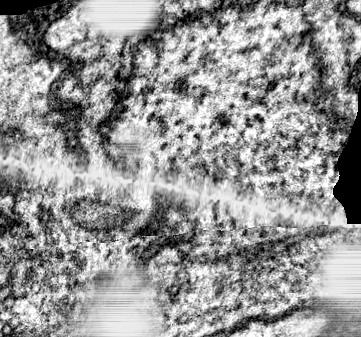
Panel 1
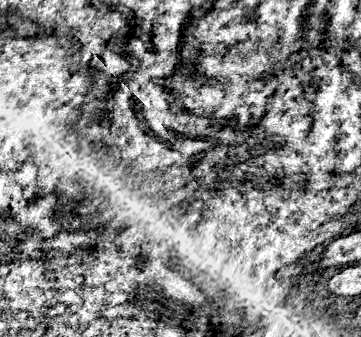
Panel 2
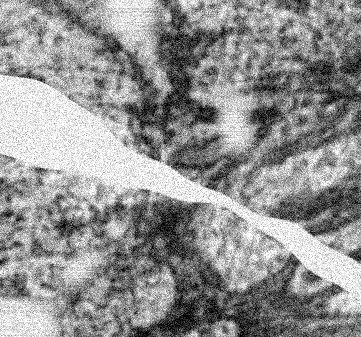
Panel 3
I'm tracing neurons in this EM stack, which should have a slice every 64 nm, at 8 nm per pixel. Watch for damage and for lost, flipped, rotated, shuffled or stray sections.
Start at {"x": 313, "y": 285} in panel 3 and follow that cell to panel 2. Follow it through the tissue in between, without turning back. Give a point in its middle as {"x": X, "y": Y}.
{"x": 358, "y": 247}

